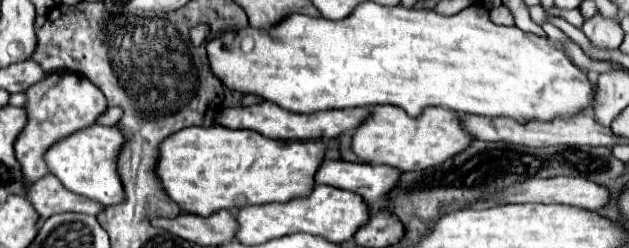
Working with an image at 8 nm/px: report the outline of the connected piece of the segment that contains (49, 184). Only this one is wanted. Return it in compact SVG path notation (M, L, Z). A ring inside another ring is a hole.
M47 174L39 182L33 182L29 186L27 198L31 200L41 218L51 218L61 212L83 212L97 216L105 210L99 202L69 192L53 174Z

